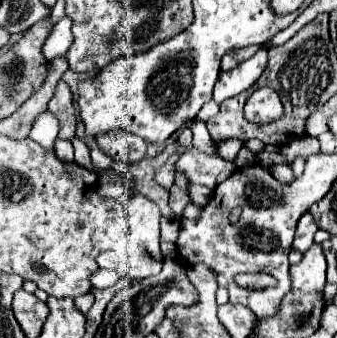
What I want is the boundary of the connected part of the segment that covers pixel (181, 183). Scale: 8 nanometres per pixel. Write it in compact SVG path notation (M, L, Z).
M175 175L175 185L169 189L169 207L173 213L181 215L183 209L189 205L189 195L187 195L187 179L183 175Z

